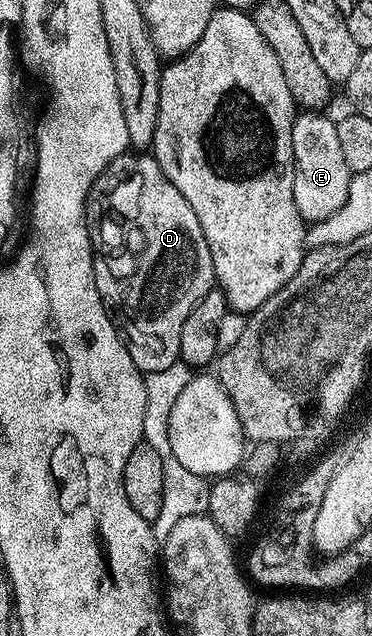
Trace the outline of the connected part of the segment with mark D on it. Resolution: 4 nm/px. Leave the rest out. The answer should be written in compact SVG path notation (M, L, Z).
M126 153L120 155L115 161L111 161L108 167L113 170L113 187L109 187L113 195L109 195L109 199L113 199L113 207L117 207L117 227L105 227L105 235L99 240L99 261L94 262L93 276L95 279L101 279L101 271L105 271L105 283L100 283L97 288L102 299L115 312L119 330L131 353L131 361L135 361L135 365L142 373L167 369L167 365L178 362L181 358L179 337L183 334L183 321L187 321L187 313L195 309L195 305L208 291L214 290L211 249L207 245L207 237L203 237L203 229L199 225L199 217L195 217L195 209L191 209L191 205L187 205L187 197L183 197L183 193L179 193L179 189L171 185L171 181L165 176L163 169L152 154Z

